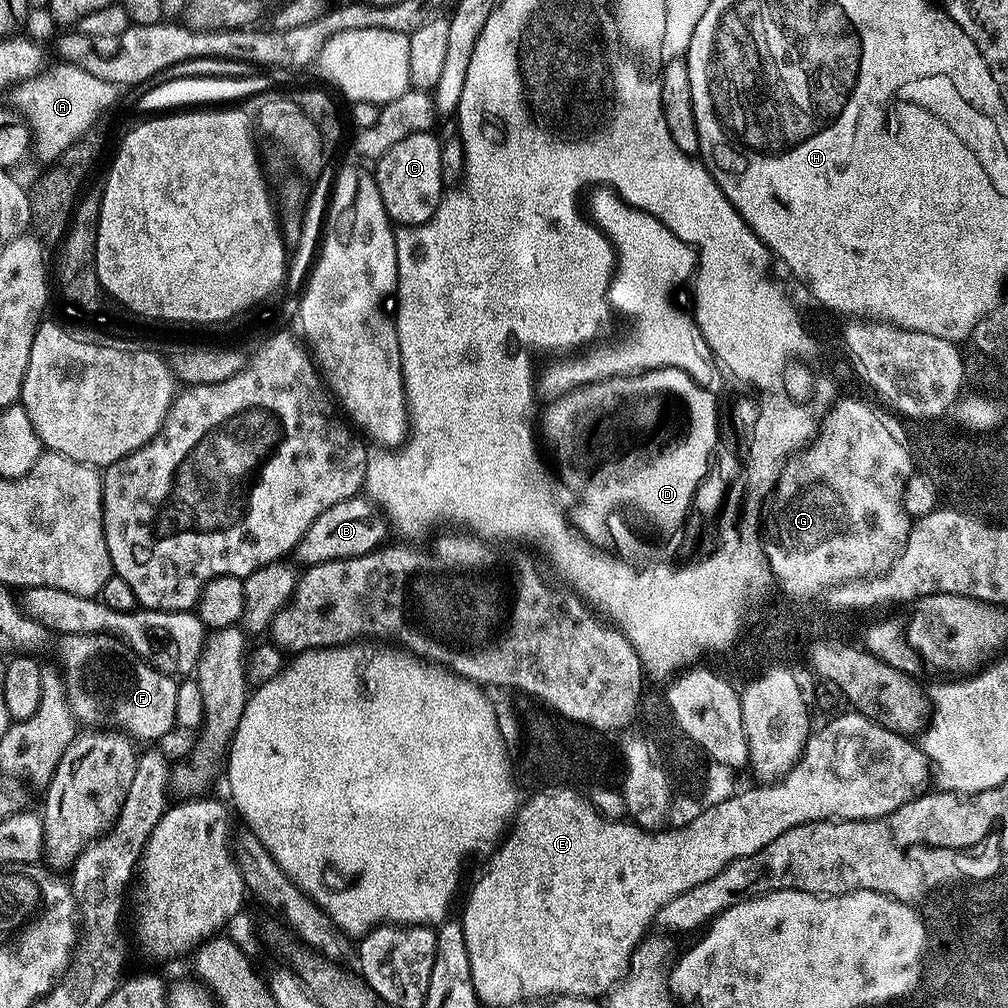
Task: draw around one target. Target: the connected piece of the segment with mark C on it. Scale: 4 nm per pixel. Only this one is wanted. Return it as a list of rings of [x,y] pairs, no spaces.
[[[431,131],[410,134],[410,138],[402,138],[395,146],[390,146],[386,154],[382,154],[374,164],[374,175],[378,194],[382,194],[382,206],[386,206],[388,219],[400,226],[411,226],[426,222],[438,210],[441,199],[446,191],[446,185],[442,178],[442,158],[440,157],[439,139],[432,137]]]

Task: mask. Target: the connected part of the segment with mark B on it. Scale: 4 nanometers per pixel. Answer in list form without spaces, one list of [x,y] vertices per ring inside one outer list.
[[[357,494],[351,500],[338,502],[338,506],[330,506],[330,510],[314,518],[310,530],[306,530],[306,534],[296,543],[295,563],[300,566],[311,566],[331,560],[363,556],[381,544],[385,536],[386,524],[381,515],[363,495]]]

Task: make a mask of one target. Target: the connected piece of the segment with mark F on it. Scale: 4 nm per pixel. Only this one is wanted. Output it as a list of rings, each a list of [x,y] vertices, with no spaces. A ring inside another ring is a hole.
[[[107,632],[59,637],[60,666],[72,717],[92,730],[115,730],[133,741],[156,742],[176,728],[174,698],[177,681],[147,664],[120,637]]]

